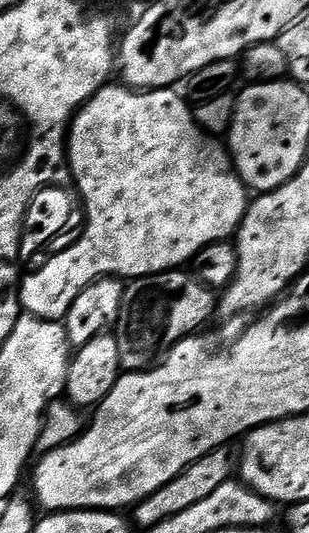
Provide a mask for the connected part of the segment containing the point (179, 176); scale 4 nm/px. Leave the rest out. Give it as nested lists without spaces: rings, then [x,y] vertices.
[[[109,83],[93,95],[92,98],[77,109],[76,116],[68,130],[68,168],[80,189],[80,199],[84,202],[84,233],[64,253],[54,255],[48,262],[35,271],[27,274],[26,280],[20,286],[20,303],[25,314],[37,317],[43,321],[63,322],[68,316],[70,307],[74,307],[74,299],[82,295],[86,287],[101,279],[135,279],[137,277],[152,277],[156,273],[166,273],[187,266],[206,247],[219,241],[228,241],[240,228],[250,204],[250,190],[232,163],[229,150],[220,145],[215,136],[209,135],[200,128],[199,121],[194,116],[194,109],[183,96],[176,94],[175,88],[153,89],[151,91],[133,91],[123,84]]]

